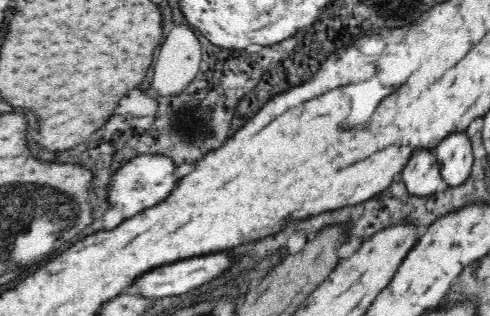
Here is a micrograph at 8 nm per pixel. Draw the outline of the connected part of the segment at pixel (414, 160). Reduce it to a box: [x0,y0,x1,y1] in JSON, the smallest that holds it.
[400,149,445,197]

